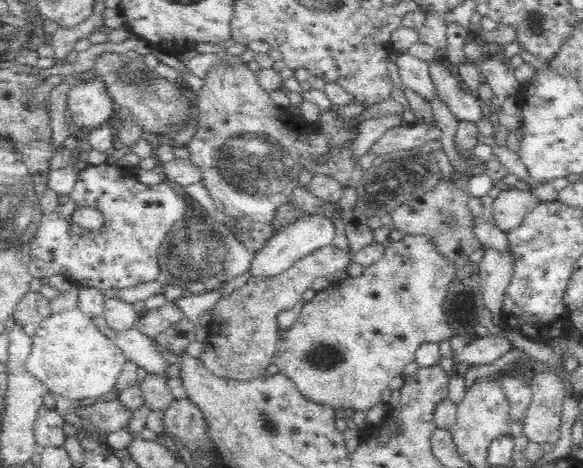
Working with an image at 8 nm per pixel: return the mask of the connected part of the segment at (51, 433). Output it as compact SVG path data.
M42 403L38 413L36 413L36 421L34 421L33 427L36 444L39 447L64 445L66 439L63 428L64 423L64 419L56 409Z

